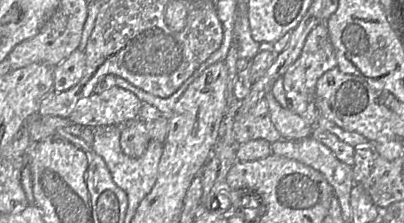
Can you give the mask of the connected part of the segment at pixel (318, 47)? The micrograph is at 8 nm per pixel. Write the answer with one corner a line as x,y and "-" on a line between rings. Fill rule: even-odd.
326,22
316,25
308,34
297,60
283,75
283,85
287,98
287,108
301,116
309,125
315,126
319,112
315,103
316,83
327,71
337,66
335,49
331,43

